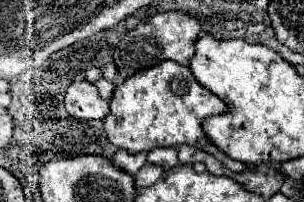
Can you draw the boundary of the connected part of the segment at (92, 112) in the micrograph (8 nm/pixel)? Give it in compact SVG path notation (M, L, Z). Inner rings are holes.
M72 82L66 92L64 106L70 116L80 120L102 120L108 116L108 102L98 96L98 90L90 82Z

